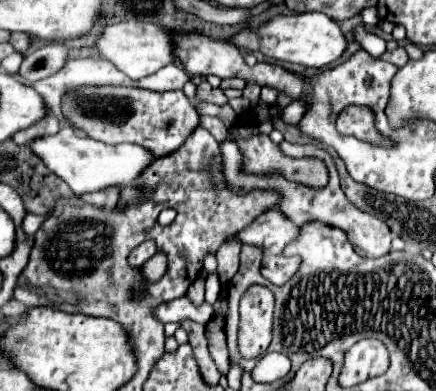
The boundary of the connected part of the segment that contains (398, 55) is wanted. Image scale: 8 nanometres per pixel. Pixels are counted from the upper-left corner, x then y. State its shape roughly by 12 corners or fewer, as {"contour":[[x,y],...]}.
{"contour":[[404,47],[386,51],[380,59],[402,67],[408,61]]}

